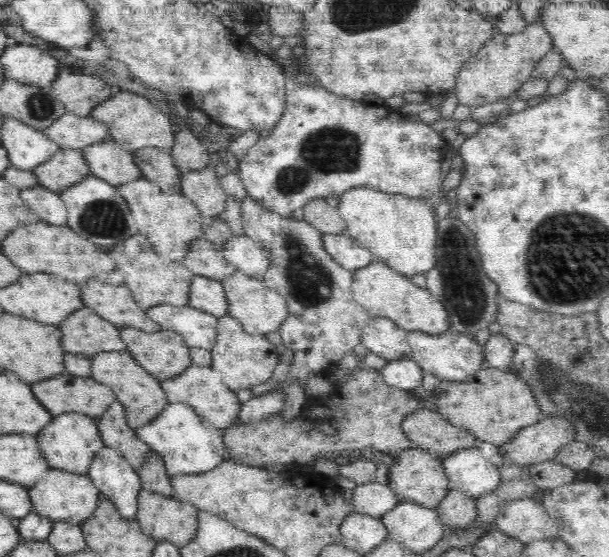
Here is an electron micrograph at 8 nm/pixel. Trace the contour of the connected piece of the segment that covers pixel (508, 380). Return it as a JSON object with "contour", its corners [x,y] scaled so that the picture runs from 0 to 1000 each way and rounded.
{"contour":[[[803,657],[783,664],[764,686],[724,684],[721,707],[714,715],[706,715],[704,724],[741,761],[778,779],[785,794],[803,794],[803,797],[811,797],[816,803],[836,794],[857,768],[872,765],[878,758],[888,758],[888,754],[897,750],[897,743],[888,740],[883,722],[872,704],[870,693],[859,686],[851,670],[846,670],[841,662],[828,664]]]}

